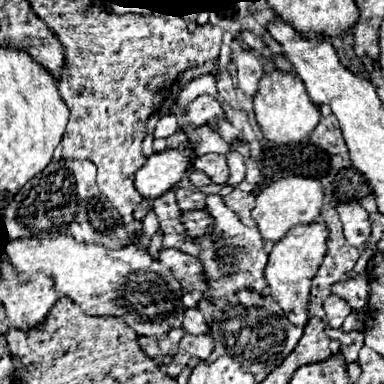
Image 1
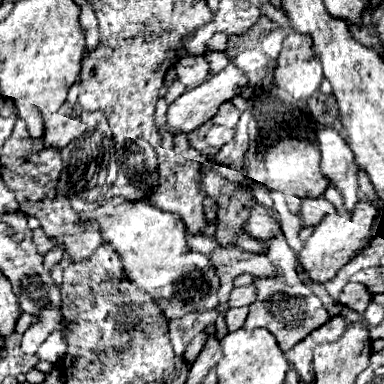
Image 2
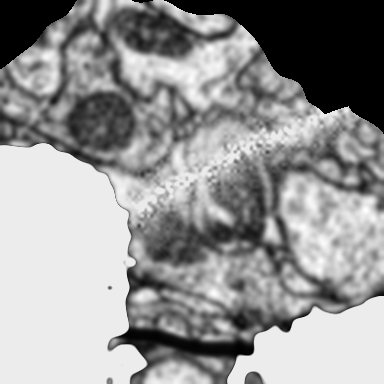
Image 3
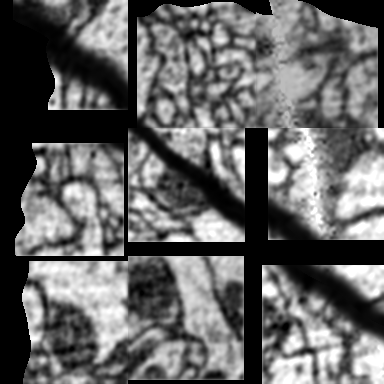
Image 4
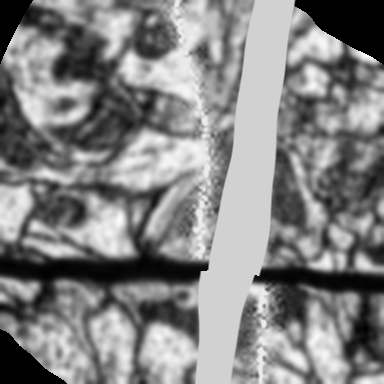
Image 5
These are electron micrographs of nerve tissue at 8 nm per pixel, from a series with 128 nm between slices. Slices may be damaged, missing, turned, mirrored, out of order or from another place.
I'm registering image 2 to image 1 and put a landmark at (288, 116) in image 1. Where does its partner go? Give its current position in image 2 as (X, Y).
(291, 77)

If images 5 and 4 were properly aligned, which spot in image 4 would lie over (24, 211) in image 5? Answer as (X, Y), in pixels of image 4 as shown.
(293, 361)

